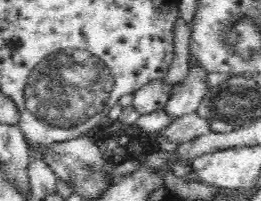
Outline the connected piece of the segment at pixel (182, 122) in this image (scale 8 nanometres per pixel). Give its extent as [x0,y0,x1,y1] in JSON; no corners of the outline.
[159,112,211,144]

